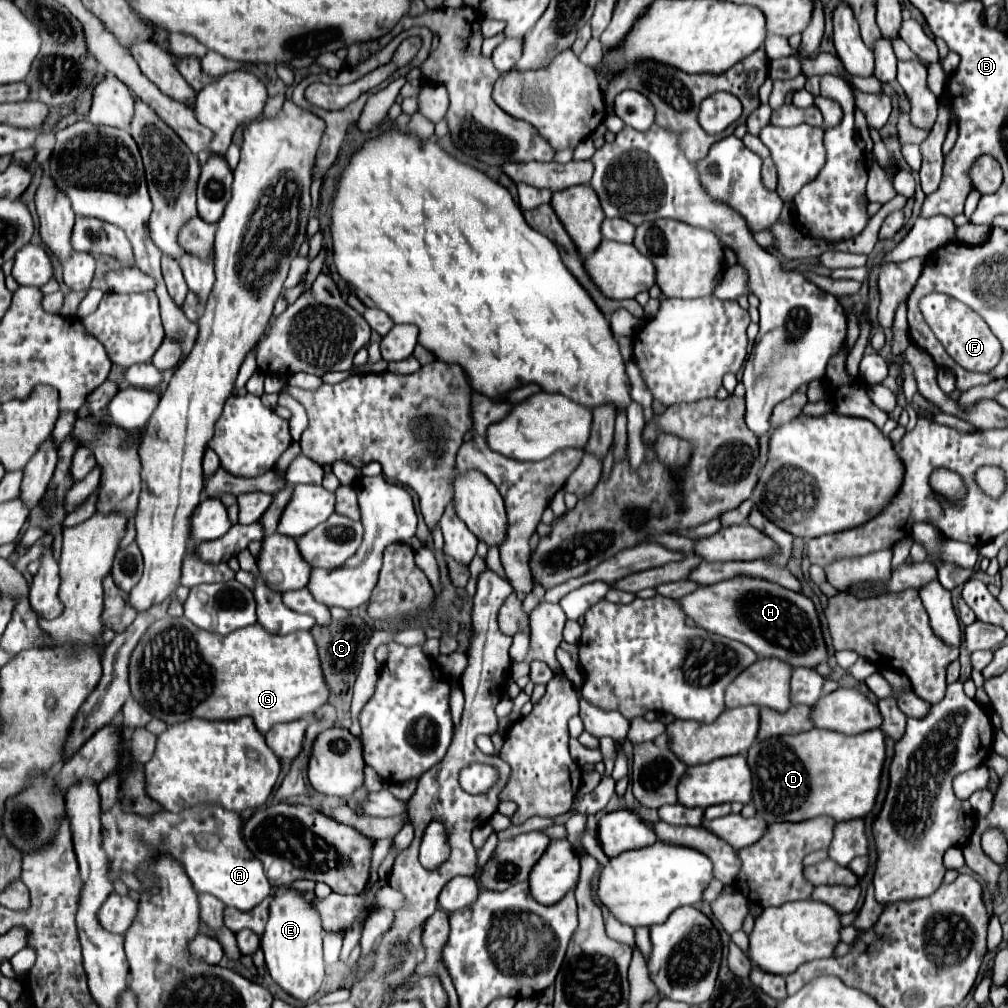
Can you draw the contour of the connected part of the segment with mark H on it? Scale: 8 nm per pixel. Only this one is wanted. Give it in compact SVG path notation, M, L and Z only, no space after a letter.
M734 577L728 581L720 581L716 585L694 585L694 581L686 579L686 581L672 581L672 583L664 583L660 587L656 587L656 591L664 597L672 597L672 599L680 599L678 603L684 607L686 615L692 617L696 621L698 627L716 633L716 635L724 635L728 639L740 641L744 645L748 645L758 657L776 657L780 661L786 661L792 667L816 667L820 663L824 663L828 659L828 647L824 643L822 637L822 627L820 627L820 619L816 613L816 607L812 603L810 597L784 589L772 581L766 579L756 579L756 577Z

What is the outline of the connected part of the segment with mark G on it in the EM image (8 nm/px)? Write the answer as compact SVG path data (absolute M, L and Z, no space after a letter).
M166 615L166 617L158 619L158 621L154 621L146 629L146 633L142 635L142 641L138 641L138 645L134 647L134 653L130 655L130 669L128 669L128 673L130 673L130 691L132 691L132 697L150 715L162 719L168 725L186 721L190 717L200 717L200 719L238 719L238 717L250 715L254 719L254 723L256 723L256 729L260 733L266 733L276 723L294 721L294 719L300 719L300 717L306 717L306 715L314 713L328 699L328 687L326 687L324 677L322 677L322 669L320 669L320 661L318 661L318 649L316 649L316 643L314 643L314 637L310 635L310 631L298 631L298 633L288 633L286 637L278 637L278 635L266 633L256 623L254 625L248 625L246 629L236 629L234 633L230 633L226 637L218 637L216 633L206 633L204 629L194 627L192 621L186 621L186 617L170 617L170 615Z

